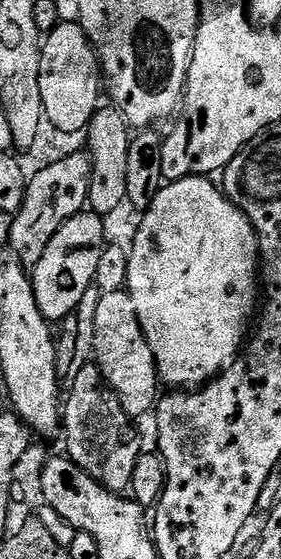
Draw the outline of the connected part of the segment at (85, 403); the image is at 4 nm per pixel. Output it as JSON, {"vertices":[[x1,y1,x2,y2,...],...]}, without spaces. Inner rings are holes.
{"vertices":[[86,363,77,373,76,380,70,383,69,390,62,412,67,455,106,489,127,491,131,487,136,462,144,450,138,442,140,430,136,428,137,423,124,411,117,392,107,384,97,363]]}

